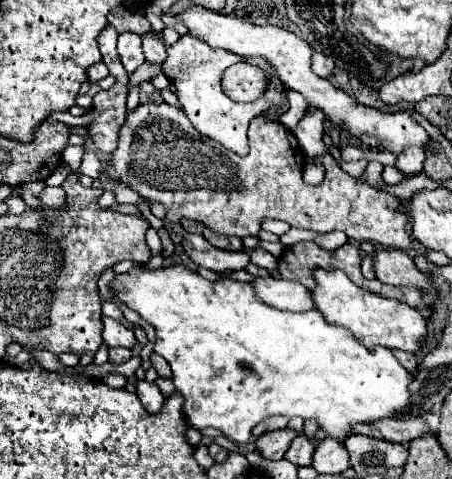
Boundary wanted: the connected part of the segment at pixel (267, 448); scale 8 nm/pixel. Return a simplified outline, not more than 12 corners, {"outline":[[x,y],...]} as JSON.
{"outline":[[287,428],[263,434],[255,448],[267,460],[281,460],[291,438]]}

